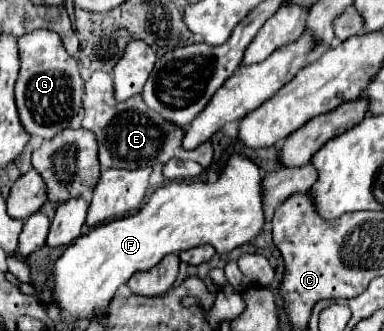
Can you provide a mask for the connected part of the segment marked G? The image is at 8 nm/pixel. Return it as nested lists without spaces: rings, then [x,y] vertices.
[[[36,29],[18,37],[20,73],[16,79],[18,117],[28,135],[52,139],[70,127],[70,119],[82,107],[82,77],[78,61],[70,57],[54,31]]]

